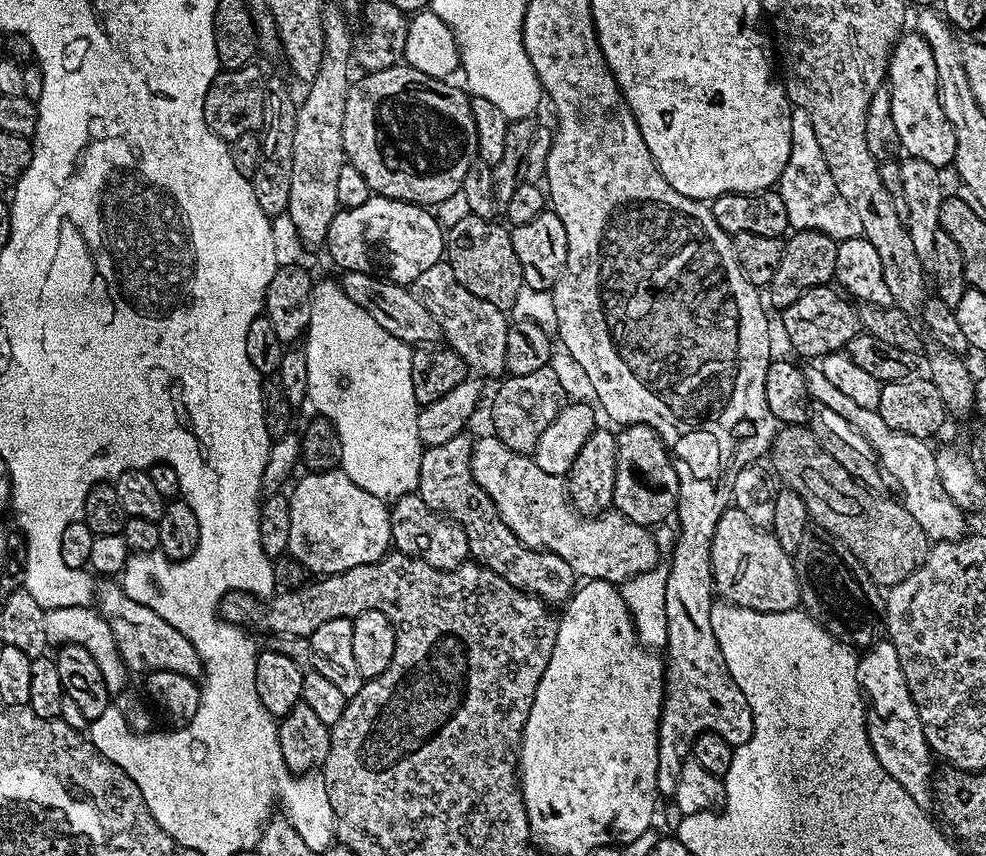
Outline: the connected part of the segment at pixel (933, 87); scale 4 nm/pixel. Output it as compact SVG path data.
M909 31L892 45L886 84L892 95L890 110L894 110L894 127L898 129L901 149L938 169L943 169L944 164L951 165L956 158L954 130L940 105L938 66L934 64L932 48L919 32Z

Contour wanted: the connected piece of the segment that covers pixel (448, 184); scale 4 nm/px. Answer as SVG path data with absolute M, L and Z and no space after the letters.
M401 62L395 64L393 68L387 68L386 70L378 70L377 72L370 72L364 75L361 75L361 80L351 85L348 89L348 97L344 102L344 113L342 114L342 146L344 147L344 155L346 157L347 163L354 166L354 170L358 170L358 174L362 174L362 178L366 178L366 182L370 187L372 187L373 193L377 197L383 198L385 200L401 200L406 202L409 206L429 206L428 204L444 204L452 195L457 195L460 192L460 187L462 182L466 178L466 170L470 170L472 161L477 159L478 153L476 150L476 131L474 130L474 114L472 113L472 102L469 96L469 93L465 91L463 87L455 88L454 85L450 84L447 79L440 79L438 77L430 77L428 74L424 74L421 70L416 70L409 66L408 63Z

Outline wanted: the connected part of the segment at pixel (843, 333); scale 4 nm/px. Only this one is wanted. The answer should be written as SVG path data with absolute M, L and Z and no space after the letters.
M832 286L815 288L802 294L798 302L783 309L782 316L784 316L784 332L788 335L793 350L800 356L823 358L831 352L847 349L850 338L854 338L862 331L860 314L853 301L845 298Z

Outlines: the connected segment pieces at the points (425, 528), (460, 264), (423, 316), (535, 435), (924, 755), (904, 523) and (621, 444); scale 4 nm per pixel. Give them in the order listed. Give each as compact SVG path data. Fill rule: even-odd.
M416 492L391 501L390 530L392 531L391 547L395 551L418 558L426 562L426 566L434 566L438 570L454 570L458 566L469 563L470 553L466 534L462 526L458 526L447 516L440 516Z
M464 214L461 220L454 221L452 229L449 232L447 229L446 232L446 262L450 270L454 270L454 278L458 278L458 282L462 282L462 286L466 286L470 294L482 298L482 302L491 302L492 305L498 306L500 312L508 314L517 301L518 292L524 288L524 279L518 254L514 254L512 233L503 223L502 225L496 223L495 219L487 220L471 214Z
M344 272L342 278L342 287L350 299L368 312L394 338L409 346L428 346L441 339L442 333L436 325L436 319L432 317L432 312L426 310L426 306L416 297L415 291L408 289L407 292L403 283L382 280L370 272Z
M550 366L538 369L534 373L536 376L522 374L524 380L521 380L519 376L509 375L508 378L512 384L507 384L504 379L501 379L497 383L496 393L492 396L491 431L503 444L510 446L510 450L525 454L535 453L538 438L542 438L542 434L546 431L546 426L550 426L550 422L554 422L554 418L564 409L566 403L566 395L561 383L558 382L558 375L555 374Z
M881 639L859 657L856 676L866 701L868 737L874 758L882 762L882 770L886 770L886 774L890 774L890 778L894 778L894 782L898 782L898 786L914 798L914 802L927 805L927 800L929 803L934 796L934 753L926 742L922 718L918 718L914 698L910 698L910 690L902 674L902 662L898 662L898 650L894 650L888 639Z
M802 424L781 427L772 442L771 460L775 475L781 481L784 479L787 487L794 489L806 502L809 517L815 523L817 520L827 535L842 537L849 552L868 571L875 584L893 588L902 578L914 574L928 557L930 541L922 526L914 522L910 510L906 510L899 499L875 496L869 485L855 480L822 450L811 428Z
M629 424L616 432L618 458L614 474L614 498L612 508L630 522L653 526L671 517L676 511L676 499L680 497L680 483L674 457L662 442L660 435L645 424Z

